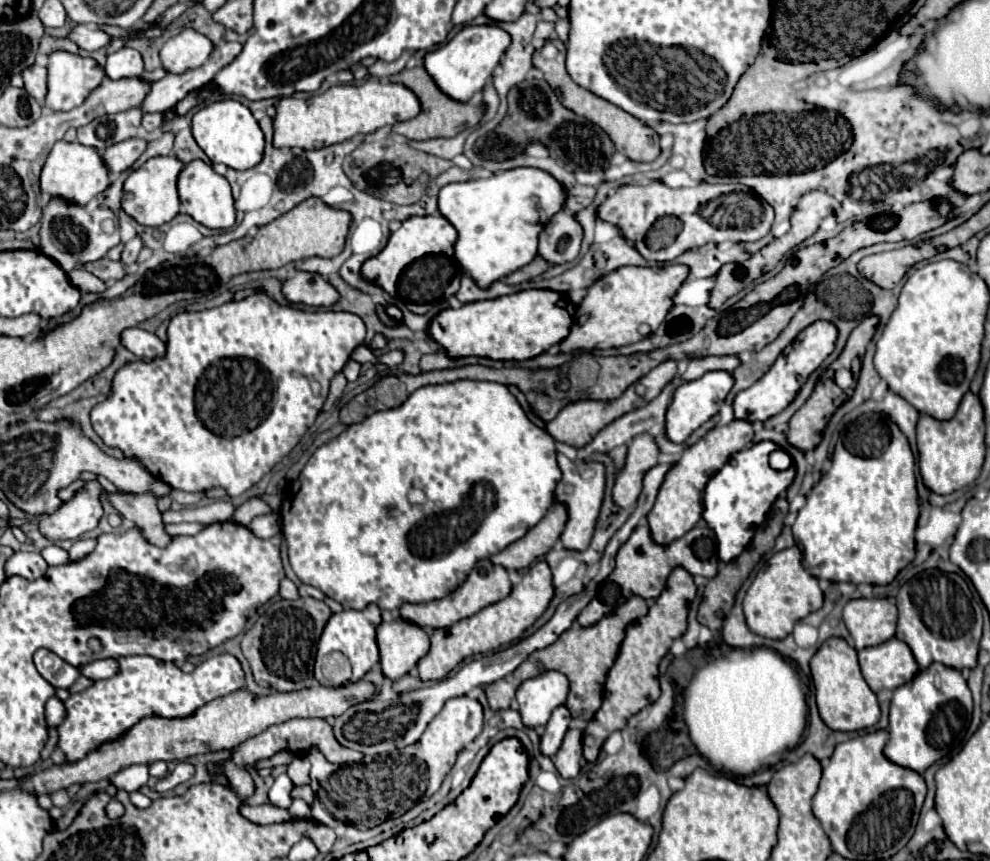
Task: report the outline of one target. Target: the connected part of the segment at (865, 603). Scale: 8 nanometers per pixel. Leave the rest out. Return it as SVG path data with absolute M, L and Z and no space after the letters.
M881 597L851 599L843 609L843 621L859 651L885 643L895 635L897 607Z

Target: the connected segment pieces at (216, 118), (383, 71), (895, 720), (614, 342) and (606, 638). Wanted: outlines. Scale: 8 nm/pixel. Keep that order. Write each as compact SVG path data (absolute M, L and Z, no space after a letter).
M235 99L213 101L209 105L199 107L193 115L191 129L193 129L193 137L197 145L205 151L211 163L223 163L231 169L243 171L243 169L255 167L263 157L263 147L265 147L263 131L259 129L251 111Z
M403 53L399 59L395 59L395 61L391 61L391 63L375 61L375 63L369 67L369 75L377 77L377 79L381 79L381 77L391 77L391 75L395 75L395 73L399 73L399 71L405 69L409 57L411 57L409 53Z
M931 663L927 669L921 669L913 681L893 691L889 709L891 737L885 745L885 755L901 767L923 773L941 757L957 753L963 747L971 723L971 711L971 689L963 675L943 663Z
M685 265L663 267L621 267L597 279L575 307L571 333L559 343L561 353L611 349L637 343L649 337L671 309L671 297L687 277Z
M631 597L625 605L621 605L617 609L617 613L611 613L607 617L603 617L597 625L591 625L591 627L579 627L579 625L573 625L571 629L567 629L553 645L537 651L537 653L531 653L513 673L505 675L503 679L495 681L495 683L489 683L485 687L485 693L487 693L487 701L489 701L489 707L493 711L501 711L501 709L509 709L513 697L515 697L515 691L517 687L525 681L525 679L531 679L531 677L539 677L543 675L545 671L559 671L563 673L567 679L569 679L569 697L567 697L567 709L571 711L573 717L579 717L579 719L585 719L589 721L595 711L601 707L601 697L603 697L603 685L605 685L605 677L607 677L607 671L611 669L615 657L617 657L617 651L619 651L619 645L623 641L623 633L625 633L625 627L643 617L647 613L647 603L645 599L641 597Z

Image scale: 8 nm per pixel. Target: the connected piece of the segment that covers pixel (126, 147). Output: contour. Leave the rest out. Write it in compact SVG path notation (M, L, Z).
M133 137L129 141L111 145L109 149L105 149L101 153L101 157L103 157L103 163L109 169L109 173L117 175L117 173L123 173L125 169L129 169L139 159L139 155L145 151L145 147L147 147L147 143L143 145L143 139Z

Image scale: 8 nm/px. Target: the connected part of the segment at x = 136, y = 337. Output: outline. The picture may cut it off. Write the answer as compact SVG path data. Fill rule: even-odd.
M137 327L125 329L121 333L121 345L129 349L133 355L137 355L139 359L153 359L165 353L165 343L155 333Z

